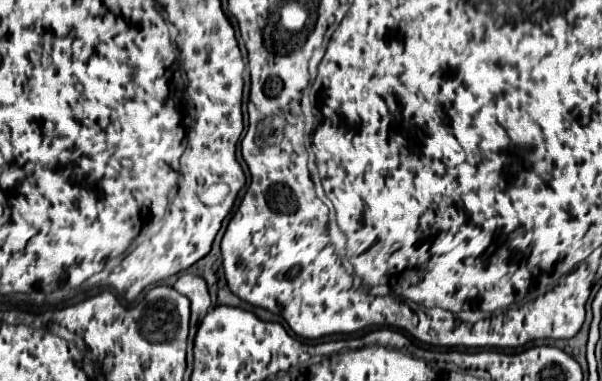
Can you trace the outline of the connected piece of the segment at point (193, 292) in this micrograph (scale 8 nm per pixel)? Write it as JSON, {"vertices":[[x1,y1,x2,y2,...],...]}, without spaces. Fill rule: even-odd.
{"vertices":[[181,275,175,283,175,289,191,301,191,327,195,331,211,307,207,283,197,275]]}

